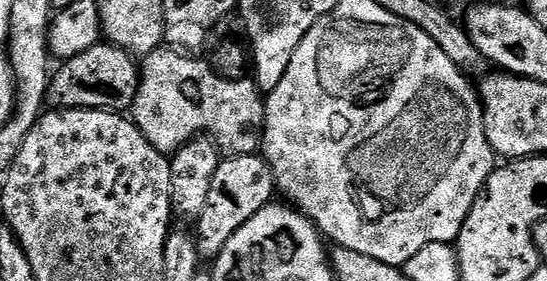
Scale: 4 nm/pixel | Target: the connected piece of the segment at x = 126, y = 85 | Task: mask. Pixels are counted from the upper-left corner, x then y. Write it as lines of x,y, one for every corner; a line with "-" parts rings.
99,43
88,47
80,55
62,61
53,70
48,101
60,109
109,109
126,111
136,99
140,80
140,65
134,54
125,53
120,47

